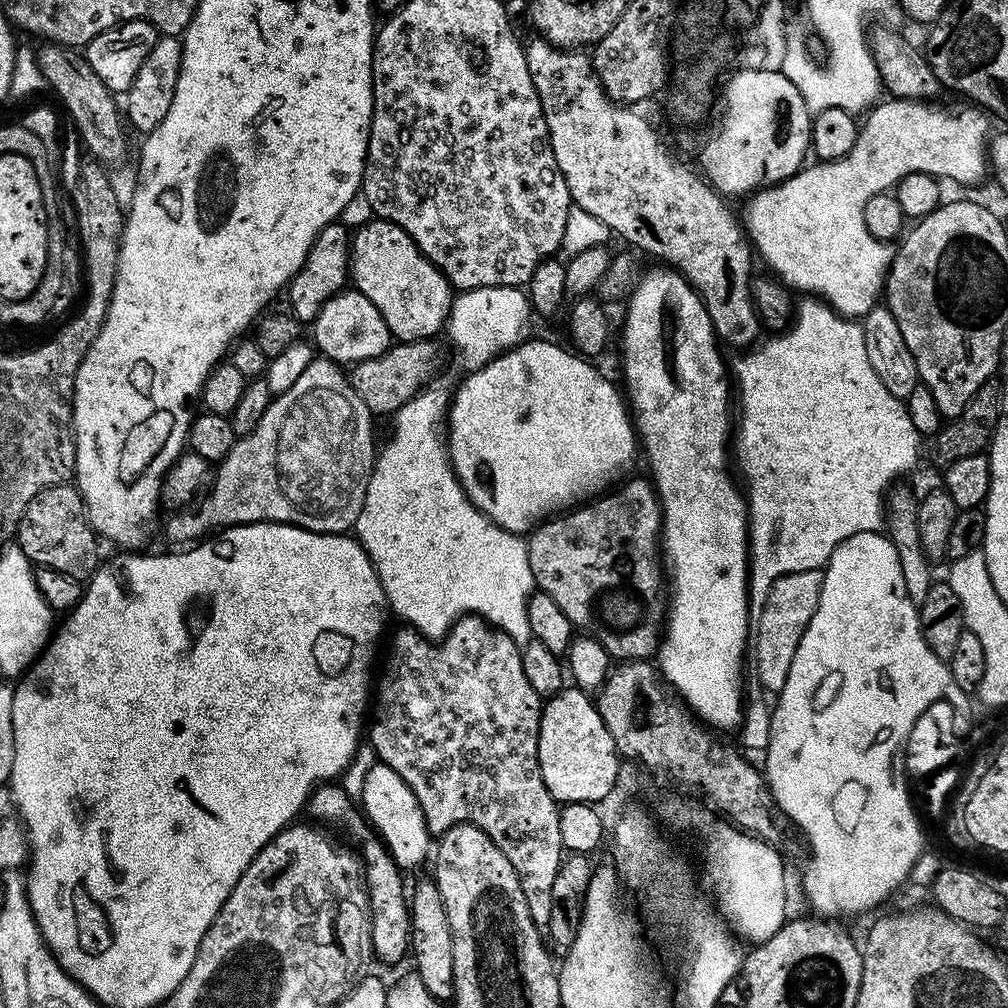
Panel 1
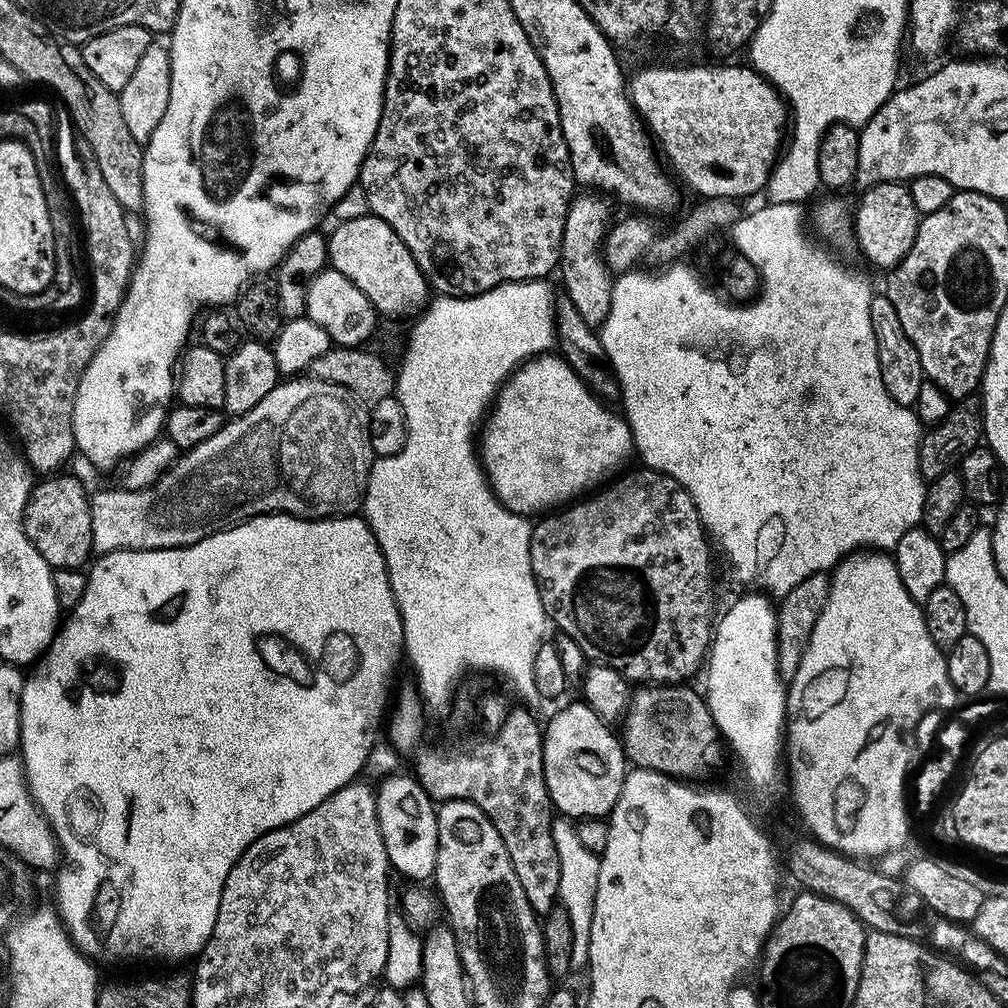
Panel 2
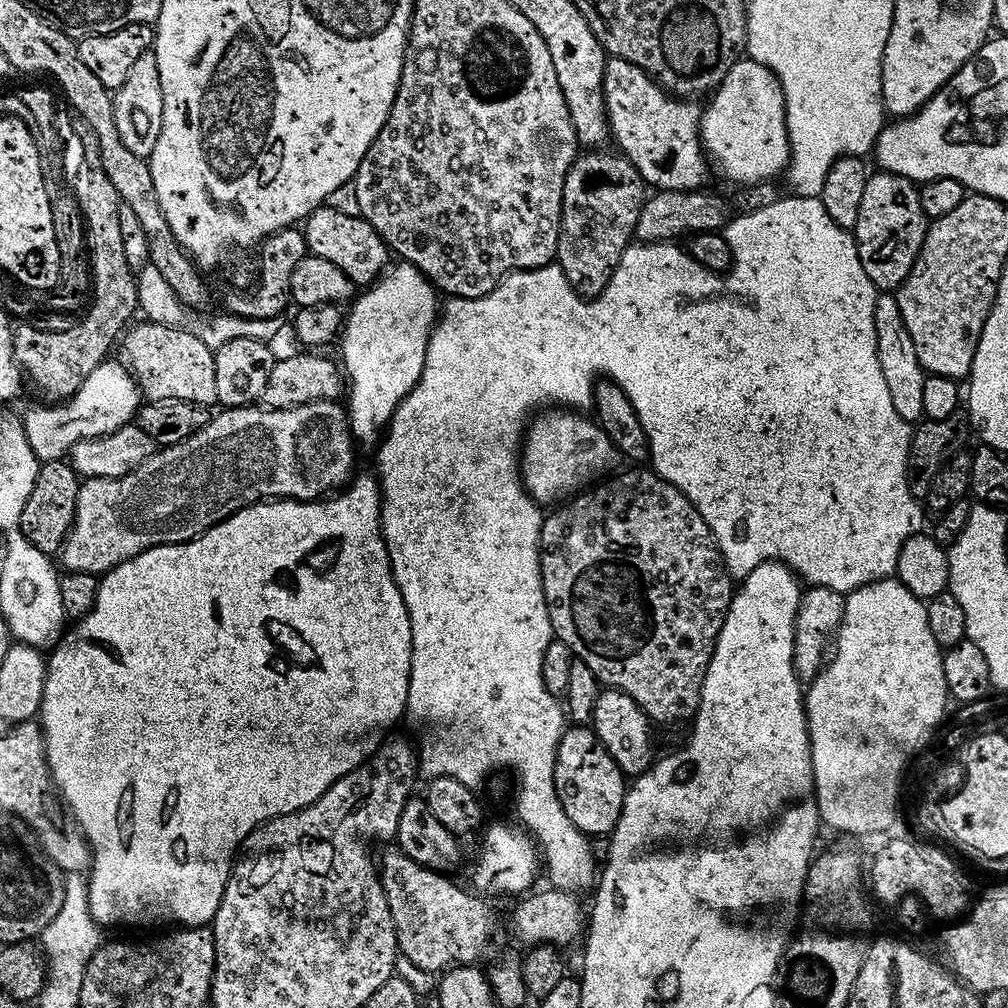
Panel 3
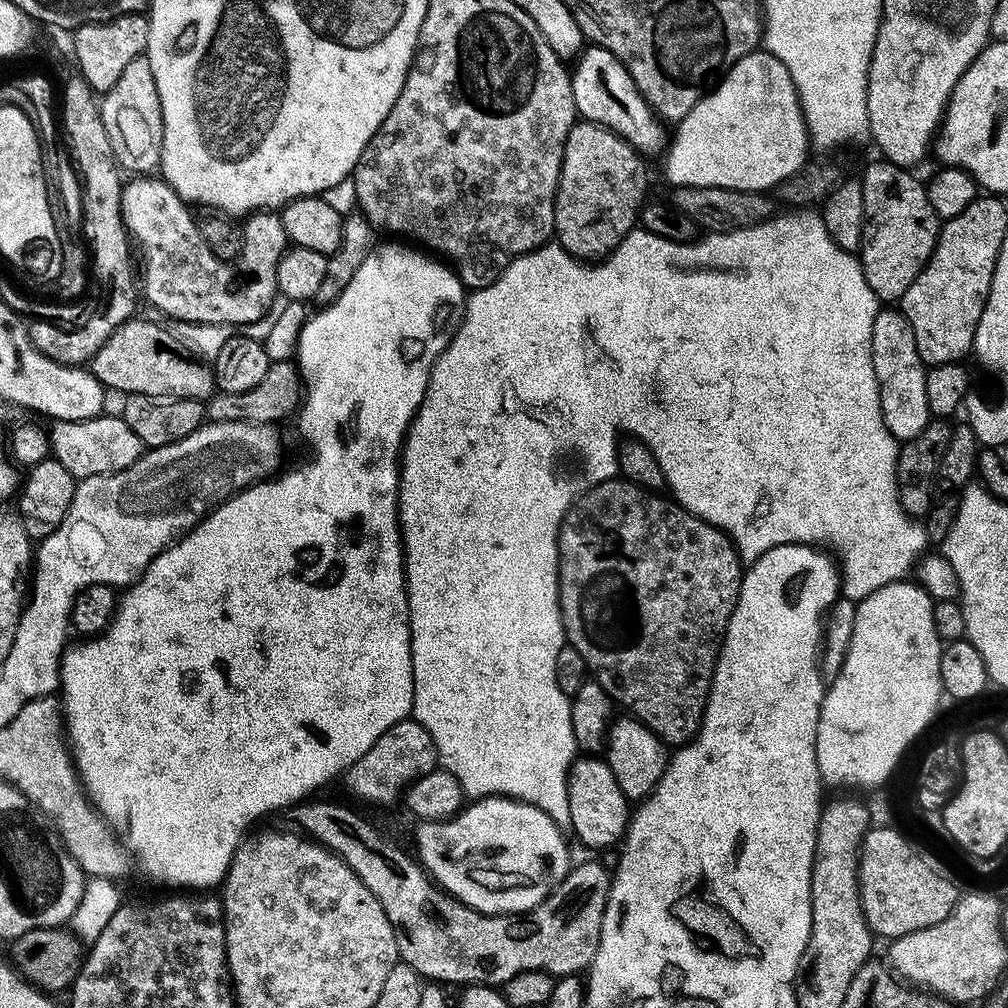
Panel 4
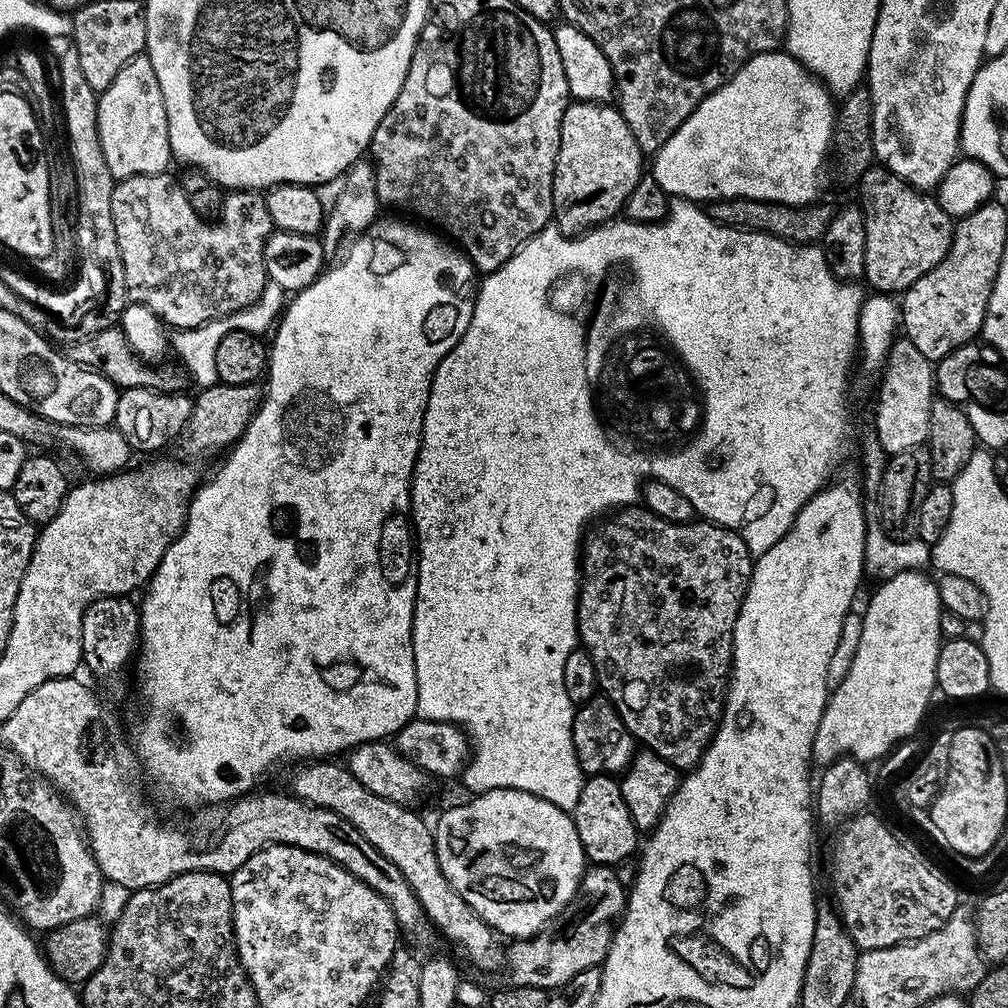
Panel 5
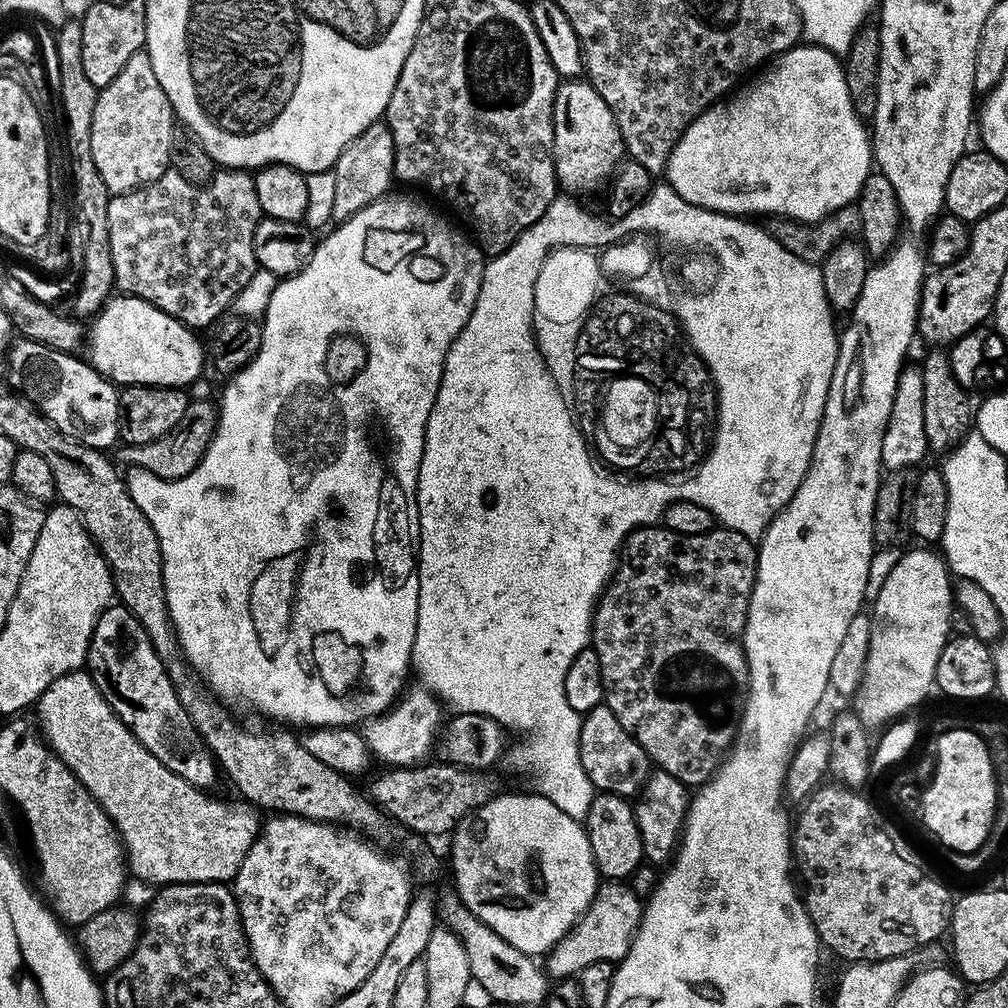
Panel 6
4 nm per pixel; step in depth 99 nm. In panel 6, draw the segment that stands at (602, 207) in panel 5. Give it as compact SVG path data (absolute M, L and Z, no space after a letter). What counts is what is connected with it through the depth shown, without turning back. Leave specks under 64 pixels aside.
M568 78L556 85L552 121L552 161L556 163L557 185L568 194L603 189L626 156L622 134L618 130L618 122L614 122L614 114L610 114L610 106L602 102L598 90L594 90L587 79Z

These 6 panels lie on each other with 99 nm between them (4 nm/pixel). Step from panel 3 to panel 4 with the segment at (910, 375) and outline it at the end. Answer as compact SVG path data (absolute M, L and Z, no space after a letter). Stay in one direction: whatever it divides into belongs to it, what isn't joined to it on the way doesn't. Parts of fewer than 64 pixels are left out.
M884 306L874 318L872 335L872 357L874 374L878 378L880 405L886 426L898 442L905 442L922 433L923 428L933 419L926 402L926 374L928 368L918 354L918 342L914 342L914 330L906 322L904 313L896 306Z

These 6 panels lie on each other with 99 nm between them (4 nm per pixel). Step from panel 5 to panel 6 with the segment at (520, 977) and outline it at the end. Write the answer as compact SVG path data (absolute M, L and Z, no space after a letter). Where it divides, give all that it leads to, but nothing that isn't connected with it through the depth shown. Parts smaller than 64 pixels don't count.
M604 882L596 889L590 906L581 914L575 926L547 953L546 972L556 980L579 977L590 962L619 962L632 945L632 939L644 917L644 904L628 882Z

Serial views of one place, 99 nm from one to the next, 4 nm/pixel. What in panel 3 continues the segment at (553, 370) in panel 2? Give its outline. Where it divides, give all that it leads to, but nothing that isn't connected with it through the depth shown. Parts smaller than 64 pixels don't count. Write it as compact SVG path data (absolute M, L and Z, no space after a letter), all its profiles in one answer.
M544 410L531 417L522 440L520 454L520 479L529 496L541 506L556 506L561 502L595 485L605 475L604 471L618 460L616 447L600 429L595 419L586 417L576 410Z

